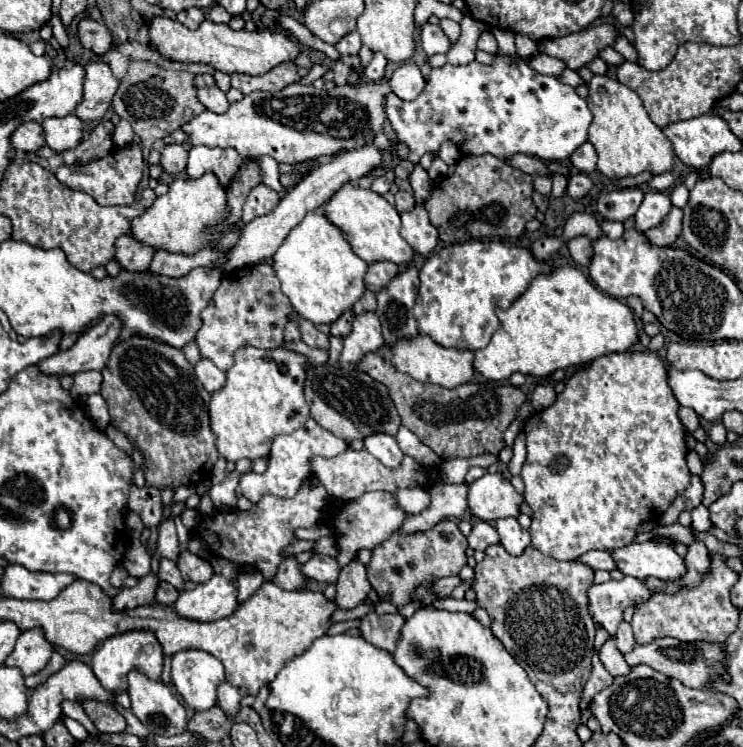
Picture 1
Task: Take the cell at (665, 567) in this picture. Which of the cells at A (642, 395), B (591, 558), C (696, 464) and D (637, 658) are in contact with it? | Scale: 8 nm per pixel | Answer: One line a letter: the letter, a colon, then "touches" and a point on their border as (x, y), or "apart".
A: touches (623, 546)
B: touches (613, 560)
C: apart
D: apart

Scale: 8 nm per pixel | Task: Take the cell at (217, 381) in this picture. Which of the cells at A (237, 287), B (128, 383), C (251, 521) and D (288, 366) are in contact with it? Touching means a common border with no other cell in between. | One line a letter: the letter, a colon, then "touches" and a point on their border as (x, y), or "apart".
A: touches (213, 363)
B: touches (199, 380)
C: apart
D: touches (223, 384)

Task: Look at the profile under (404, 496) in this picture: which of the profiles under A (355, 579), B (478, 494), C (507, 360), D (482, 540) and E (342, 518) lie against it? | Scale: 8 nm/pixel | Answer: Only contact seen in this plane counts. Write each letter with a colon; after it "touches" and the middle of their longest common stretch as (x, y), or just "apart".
A: apart
B: apart
C: apart
D: apart
E: touches (399, 505)

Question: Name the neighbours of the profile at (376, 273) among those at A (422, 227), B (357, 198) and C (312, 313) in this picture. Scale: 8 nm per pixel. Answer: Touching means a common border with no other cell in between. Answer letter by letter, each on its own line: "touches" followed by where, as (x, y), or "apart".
A: apart
B: touches (386, 260)
C: touches (363, 277)

